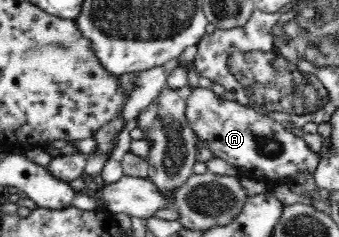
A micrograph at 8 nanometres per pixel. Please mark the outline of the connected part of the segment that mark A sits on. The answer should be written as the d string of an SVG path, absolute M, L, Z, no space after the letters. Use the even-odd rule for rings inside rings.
M190 87L190 94L186 101L185 116L189 120L189 126L201 140L214 157L223 160L228 165L225 175L237 177L243 185L243 179L263 181L265 187L267 179L276 180L280 178L290 179L293 174L303 170L314 171L318 162L318 154L311 150L312 144L303 142L302 138L295 137L285 126L270 118L270 114L263 112L256 106L244 106L241 102L231 101L225 96L219 96L207 87Z

